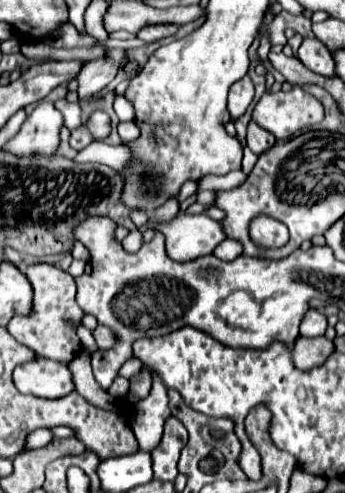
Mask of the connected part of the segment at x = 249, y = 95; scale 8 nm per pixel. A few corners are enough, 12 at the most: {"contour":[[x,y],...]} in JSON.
{"contour":[[248,74],[230,87],[232,120],[245,113],[255,88]]}

